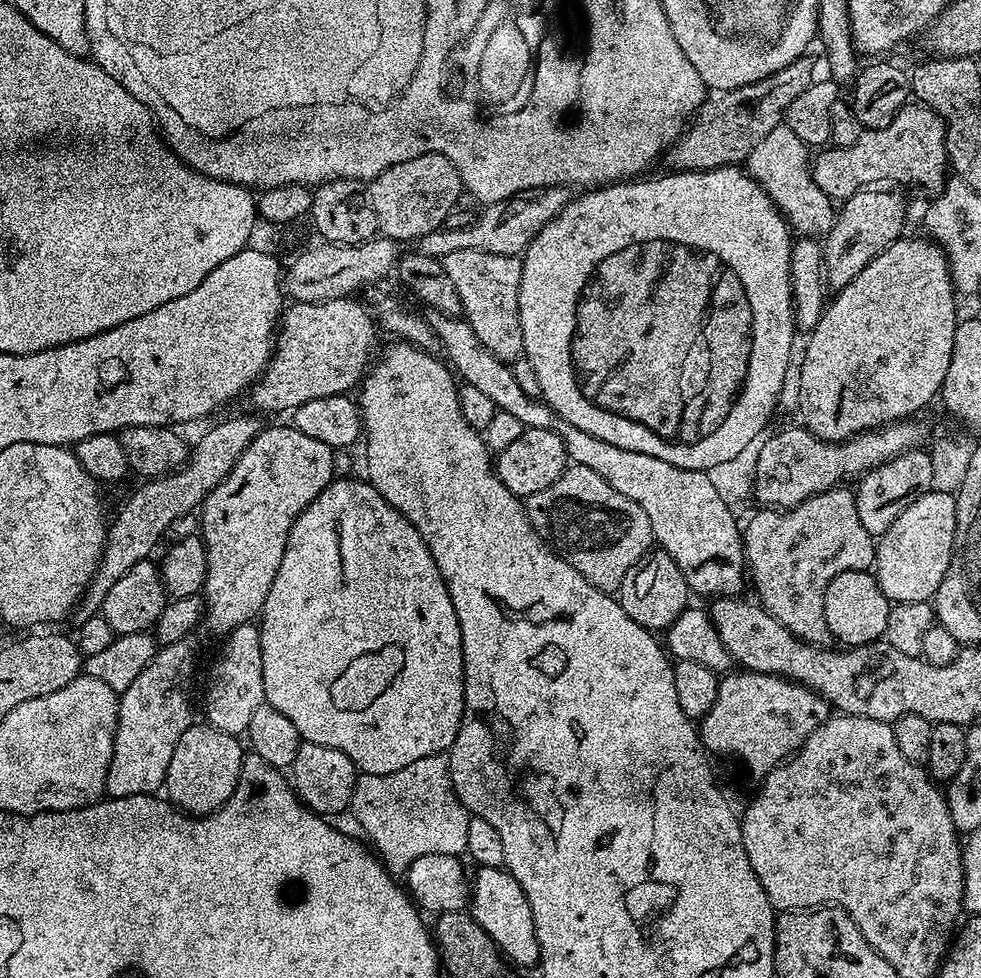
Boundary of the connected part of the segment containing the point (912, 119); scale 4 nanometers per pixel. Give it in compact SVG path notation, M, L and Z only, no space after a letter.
M919 102L905 104L898 114L894 114L890 126L864 131L854 146L828 146L817 152L820 153L816 161L810 164L812 177L817 186L836 202L849 200L855 192L869 186L883 185L880 184L883 180L939 190L944 187L950 172L944 119L933 108Z

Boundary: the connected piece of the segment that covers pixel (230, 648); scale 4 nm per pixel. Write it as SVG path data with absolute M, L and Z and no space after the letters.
M255 623L236 627L227 636L210 672L208 689L204 692L204 712L207 723L237 738L243 737L250 726L250 717L264 699L262 677L261 636Z

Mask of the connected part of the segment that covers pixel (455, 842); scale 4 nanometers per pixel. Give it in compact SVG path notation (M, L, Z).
M444 754L418 758L418 762L410 762L410 766L402 766L402 770L394 770L394 774L365 772L357 775L356 785L352 791L350 812L351 815L356 815L361 830L369 836L367 839L383 863L392 870L407 869L408 865L414 862L414 858L422 858L422 854L460 856L466 849L466 826L470 813L452 789L448 757Z

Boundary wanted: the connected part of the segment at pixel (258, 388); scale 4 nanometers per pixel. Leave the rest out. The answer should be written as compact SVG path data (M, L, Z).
M339 296L322 302L289 303L278 321L273 354L250 389L252 404L257 408L253 409L260 414L288 414L302 402L310 402L310 398L351 393L373 359L376 332L378 324L373 313L359 299Z

